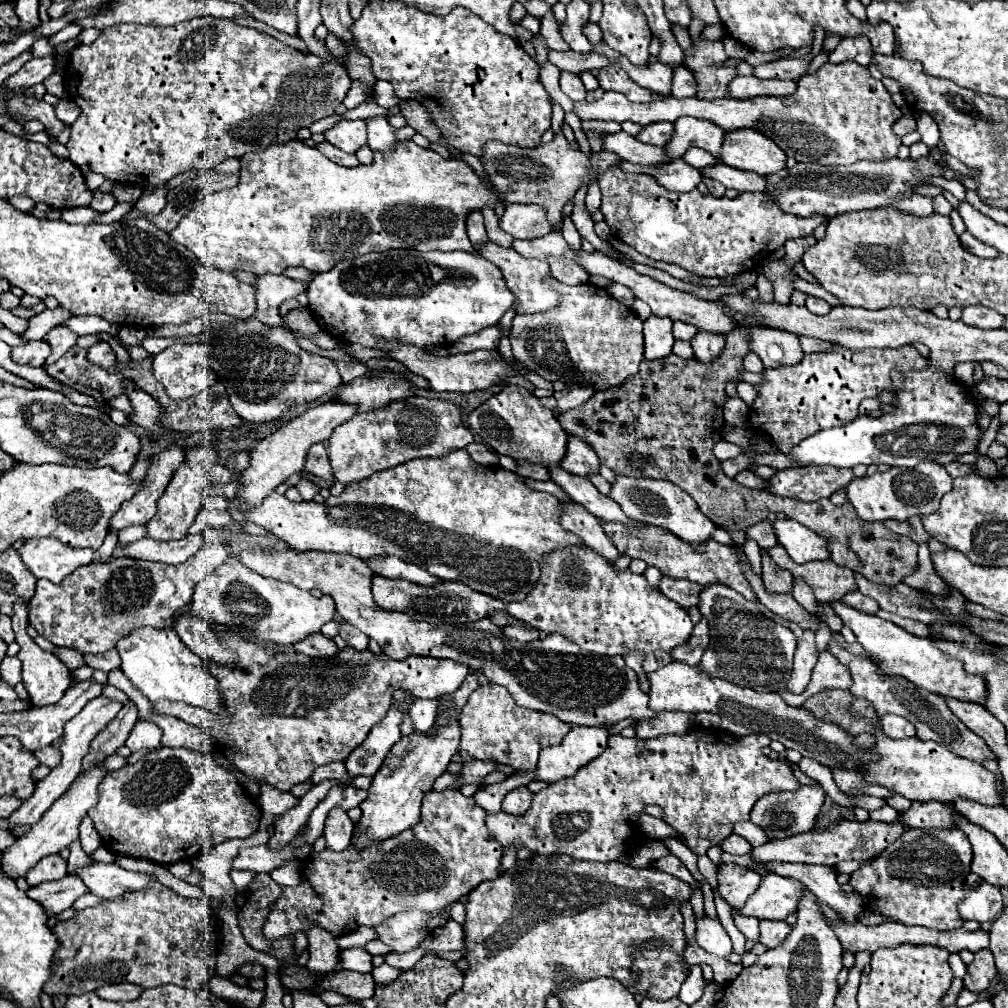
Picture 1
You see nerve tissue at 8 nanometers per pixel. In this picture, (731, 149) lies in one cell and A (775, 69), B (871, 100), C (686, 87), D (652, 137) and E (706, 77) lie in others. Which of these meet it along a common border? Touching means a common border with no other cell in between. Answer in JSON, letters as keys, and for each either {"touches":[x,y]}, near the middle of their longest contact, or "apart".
{"A":"apart","B":{"touches":[763,135]},"C":"apart","D":"apart","E":"apart"}

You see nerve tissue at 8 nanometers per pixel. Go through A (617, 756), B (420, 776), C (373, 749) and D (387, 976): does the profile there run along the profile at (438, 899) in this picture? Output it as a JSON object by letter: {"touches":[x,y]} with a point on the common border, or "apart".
{"A":{"touches":[491,833]},"B":{"touches":[398,833]},"C":"apart","D":"apart"}

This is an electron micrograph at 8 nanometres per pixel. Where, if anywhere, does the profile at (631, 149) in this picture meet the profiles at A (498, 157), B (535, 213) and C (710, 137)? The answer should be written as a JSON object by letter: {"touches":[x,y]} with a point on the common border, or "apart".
{"A":{"touches":[614,152]},"B":"apart","C":{"touches":[666,154]}}

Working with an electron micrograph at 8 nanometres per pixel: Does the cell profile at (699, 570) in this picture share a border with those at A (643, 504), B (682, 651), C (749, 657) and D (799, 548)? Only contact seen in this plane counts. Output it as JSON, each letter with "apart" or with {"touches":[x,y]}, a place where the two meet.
{"A":{"touches":[672,532]},"B":"apart","C":{"touches":[735,591]},"D":"apart"}

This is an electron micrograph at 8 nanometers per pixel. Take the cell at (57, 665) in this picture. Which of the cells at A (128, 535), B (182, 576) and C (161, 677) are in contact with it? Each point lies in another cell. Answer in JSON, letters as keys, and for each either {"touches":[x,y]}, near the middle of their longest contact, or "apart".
{"A":"apart","B":{"touches":[27,613]},"C":"apart"}

